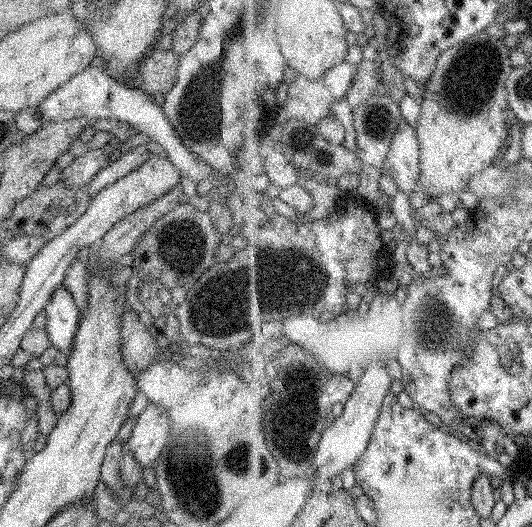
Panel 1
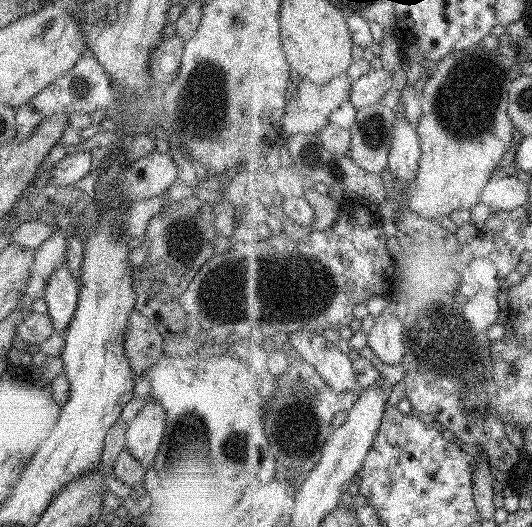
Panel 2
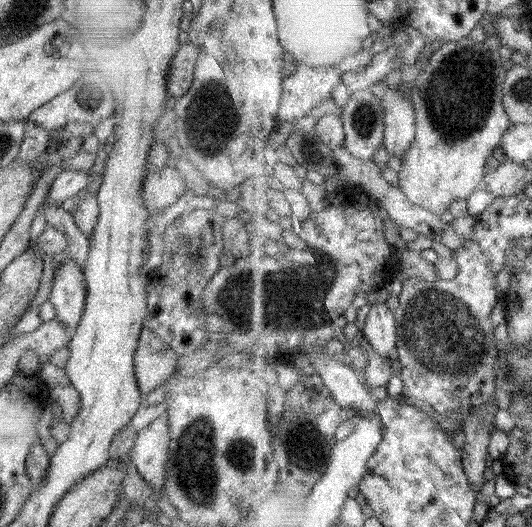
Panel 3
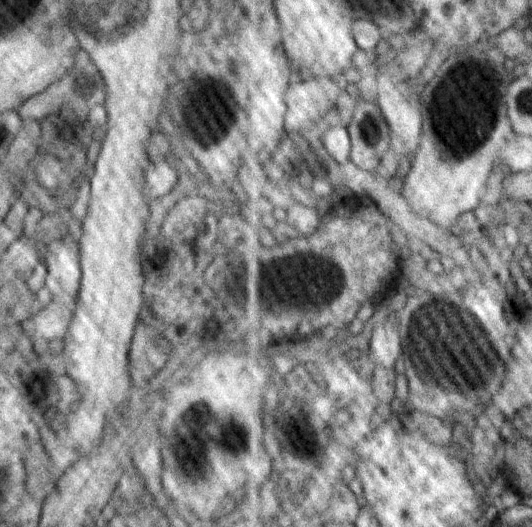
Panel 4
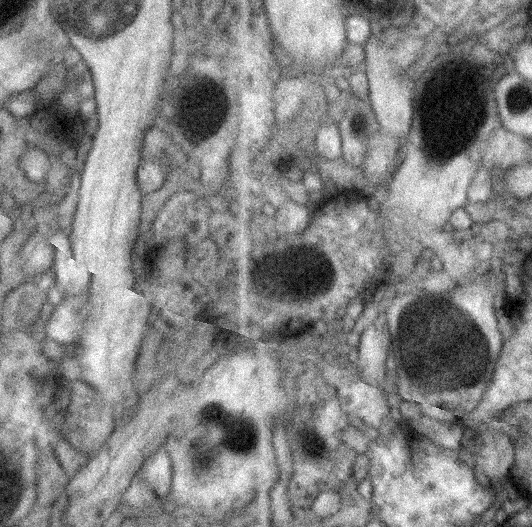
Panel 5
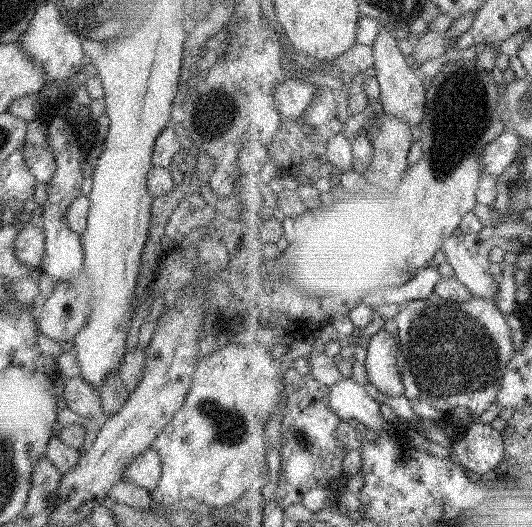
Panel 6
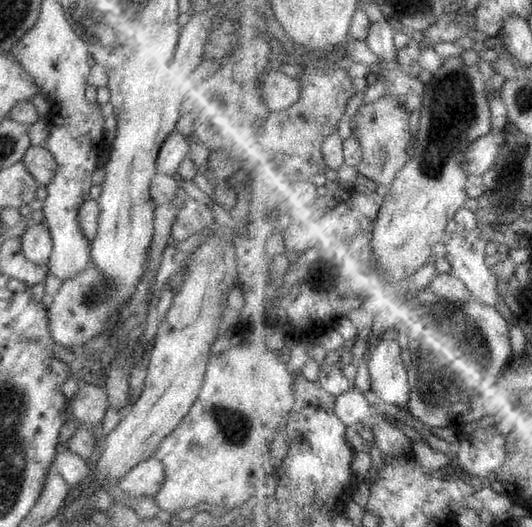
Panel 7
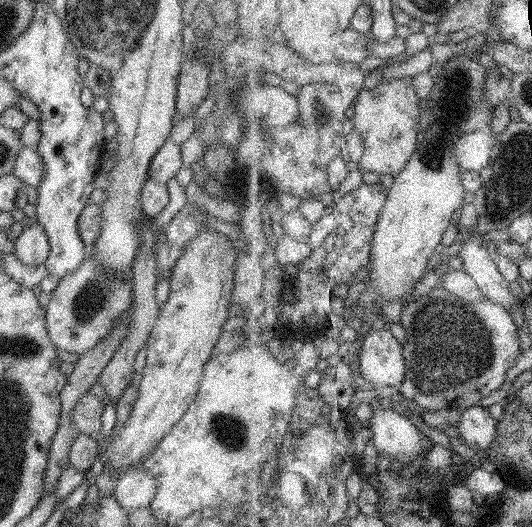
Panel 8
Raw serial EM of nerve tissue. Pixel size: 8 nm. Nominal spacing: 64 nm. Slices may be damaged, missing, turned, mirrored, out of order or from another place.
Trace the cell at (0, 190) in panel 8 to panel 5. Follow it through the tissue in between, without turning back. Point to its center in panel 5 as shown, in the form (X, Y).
(3, 173)

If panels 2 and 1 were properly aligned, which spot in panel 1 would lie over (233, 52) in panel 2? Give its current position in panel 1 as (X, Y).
(230, 43)

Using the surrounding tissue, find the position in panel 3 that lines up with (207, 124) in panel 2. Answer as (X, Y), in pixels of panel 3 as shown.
(213, 135)

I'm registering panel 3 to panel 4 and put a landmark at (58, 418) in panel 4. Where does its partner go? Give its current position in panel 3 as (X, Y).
(64, 429)

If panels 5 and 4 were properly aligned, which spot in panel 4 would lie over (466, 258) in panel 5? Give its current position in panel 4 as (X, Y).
(476, 262)

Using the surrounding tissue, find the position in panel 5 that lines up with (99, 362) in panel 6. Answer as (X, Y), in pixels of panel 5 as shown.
(109, 366)

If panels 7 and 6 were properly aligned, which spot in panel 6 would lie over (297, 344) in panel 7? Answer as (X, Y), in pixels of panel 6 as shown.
(291, 338)

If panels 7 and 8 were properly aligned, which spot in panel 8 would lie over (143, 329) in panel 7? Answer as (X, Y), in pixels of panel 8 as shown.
(137, 337)

